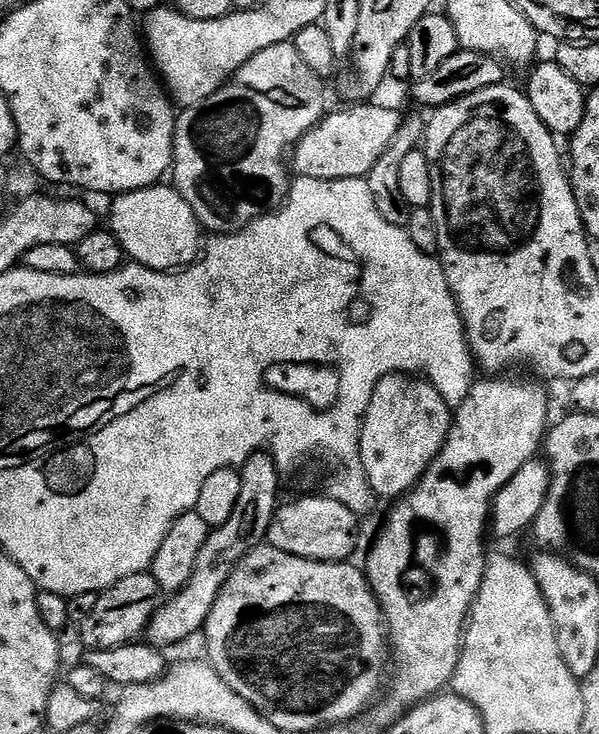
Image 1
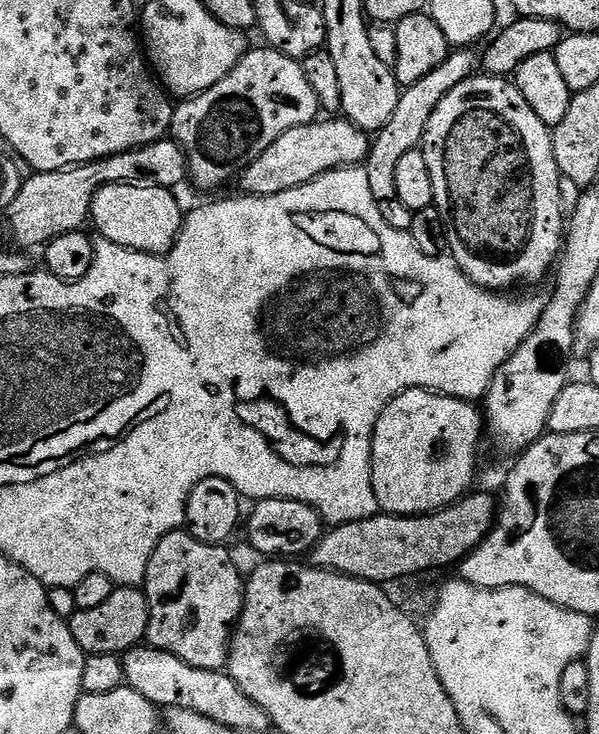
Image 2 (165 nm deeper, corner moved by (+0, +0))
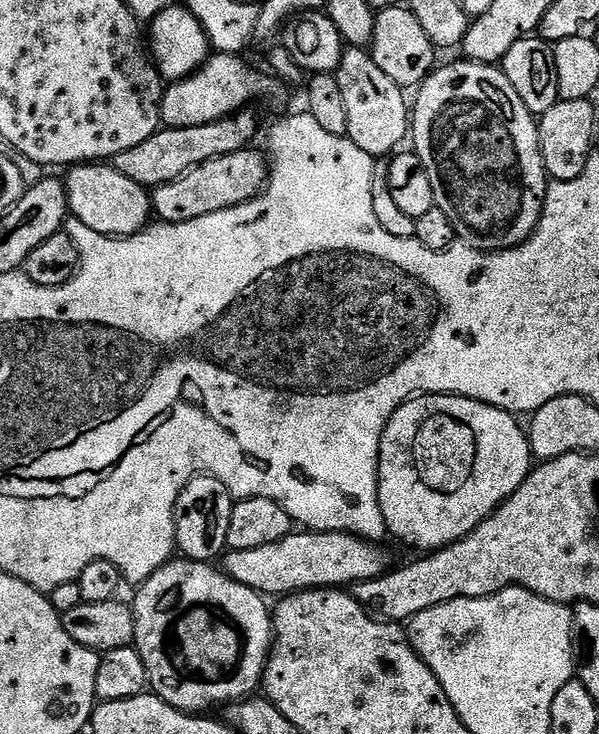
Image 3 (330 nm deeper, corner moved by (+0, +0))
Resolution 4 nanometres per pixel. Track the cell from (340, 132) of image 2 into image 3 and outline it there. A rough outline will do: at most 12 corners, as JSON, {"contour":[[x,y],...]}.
{"contour":[[249,146],[151,189],[165,224],[259,196],[270,168]]}

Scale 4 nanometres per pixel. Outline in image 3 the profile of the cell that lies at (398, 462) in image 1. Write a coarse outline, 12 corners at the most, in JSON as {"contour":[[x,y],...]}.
{"contour":[[416,394],[384,427],[391,539],[466,538],[534,467],[515,415]]}

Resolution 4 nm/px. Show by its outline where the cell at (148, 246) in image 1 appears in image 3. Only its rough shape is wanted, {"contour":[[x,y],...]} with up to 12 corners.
{"contour":[[108,162],[67,169],[68,210],[103,236],[153,219],[149,189]]}

